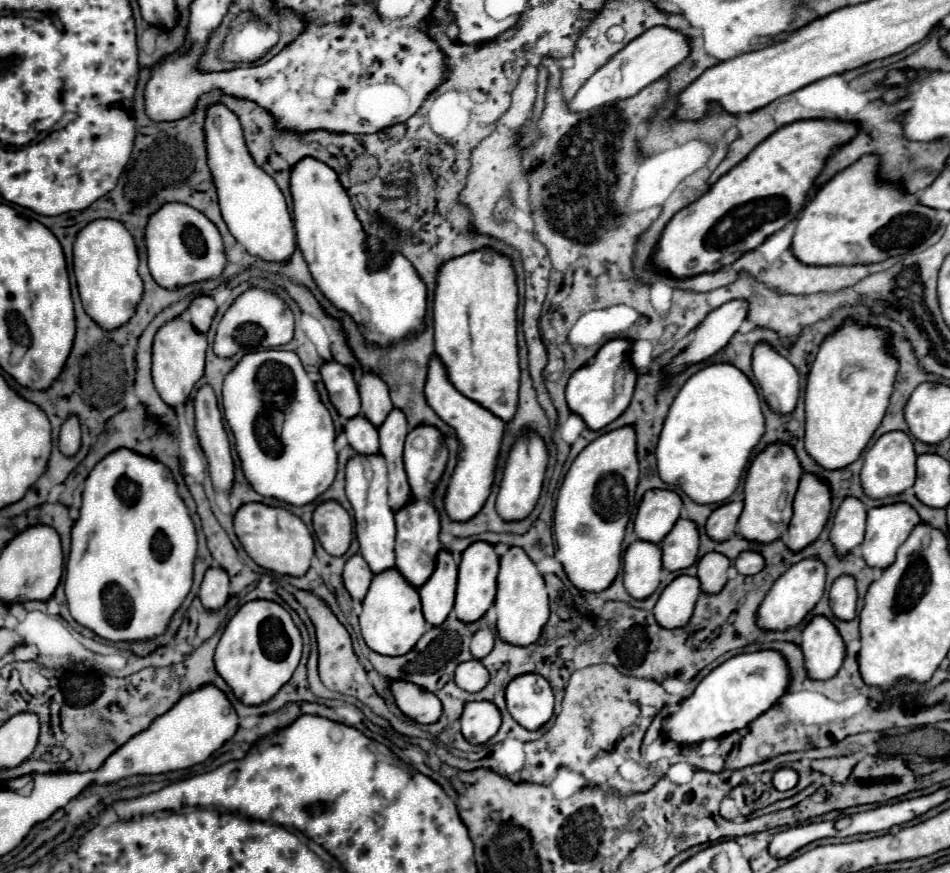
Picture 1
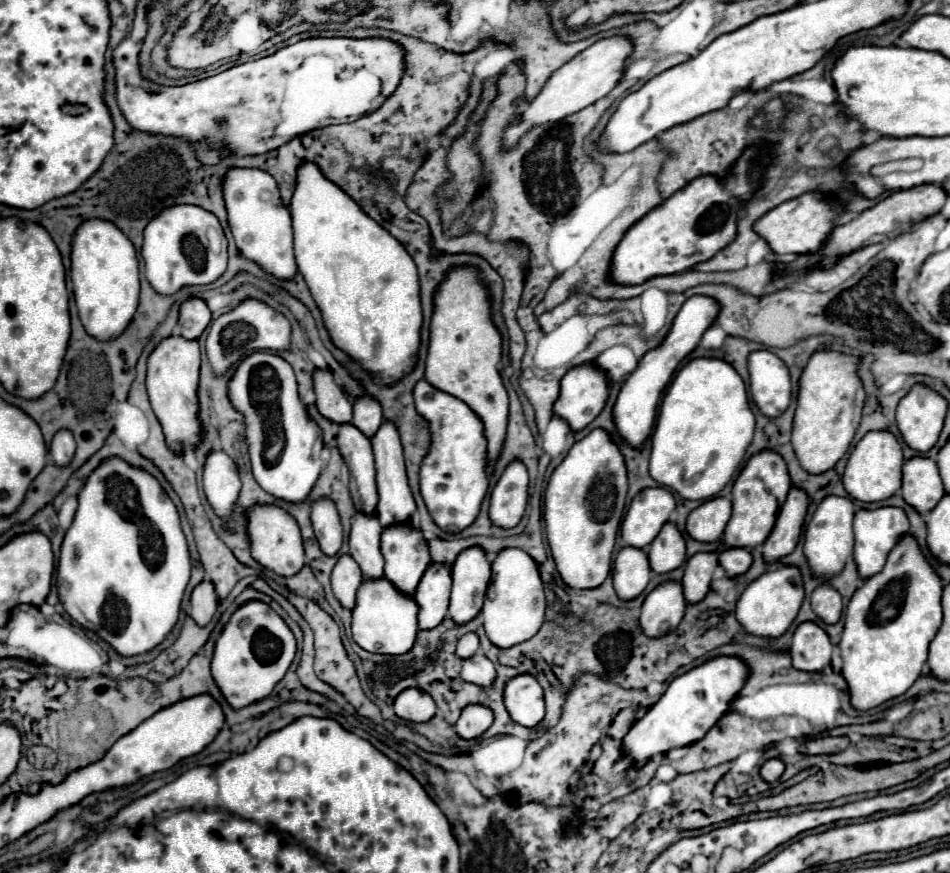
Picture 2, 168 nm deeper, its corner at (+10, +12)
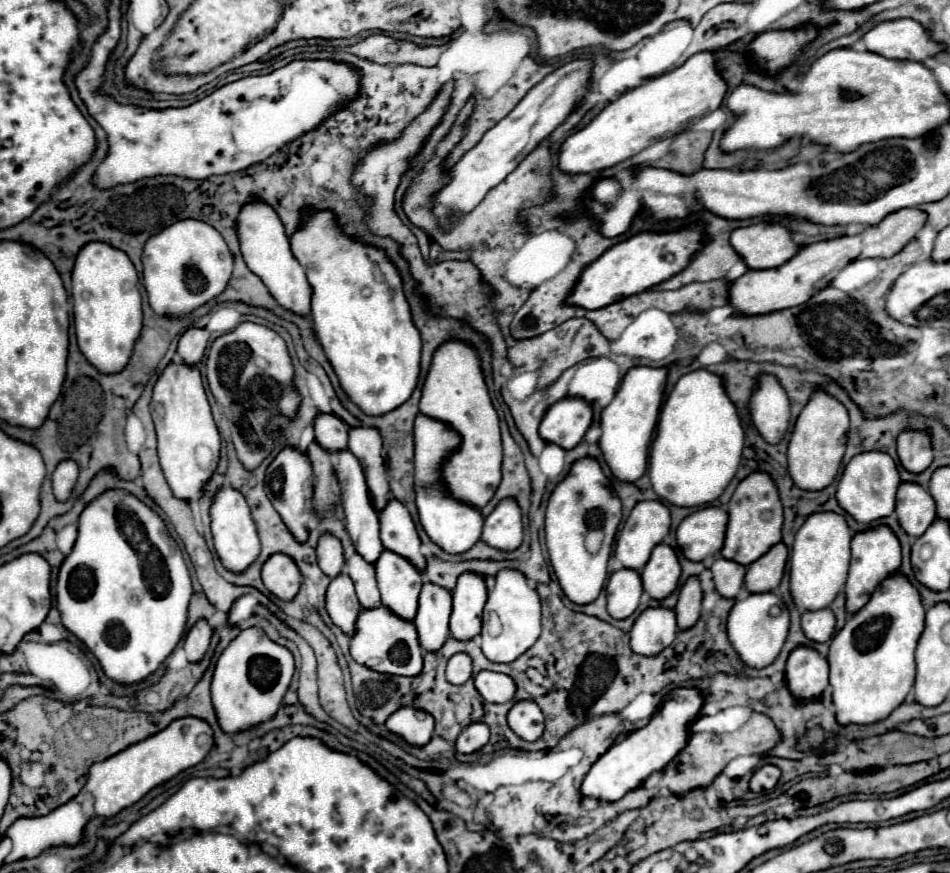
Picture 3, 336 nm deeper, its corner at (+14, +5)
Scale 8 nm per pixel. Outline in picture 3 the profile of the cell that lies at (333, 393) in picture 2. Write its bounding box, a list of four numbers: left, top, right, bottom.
[314,414,350,452]

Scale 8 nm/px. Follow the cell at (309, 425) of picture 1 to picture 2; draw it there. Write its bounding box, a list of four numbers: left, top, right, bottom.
[228,351,324,503]

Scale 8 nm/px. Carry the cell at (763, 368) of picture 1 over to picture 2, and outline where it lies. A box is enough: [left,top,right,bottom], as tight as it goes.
[748,351,792,417]

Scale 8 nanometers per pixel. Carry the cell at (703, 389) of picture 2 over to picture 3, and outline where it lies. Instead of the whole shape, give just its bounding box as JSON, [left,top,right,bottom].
[648,370,744,508]

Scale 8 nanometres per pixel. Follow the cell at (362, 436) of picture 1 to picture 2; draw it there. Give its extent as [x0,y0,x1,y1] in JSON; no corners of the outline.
[338,423,378,515]

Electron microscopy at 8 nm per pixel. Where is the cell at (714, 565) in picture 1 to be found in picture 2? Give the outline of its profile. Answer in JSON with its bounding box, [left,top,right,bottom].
[682,553,718,603]

